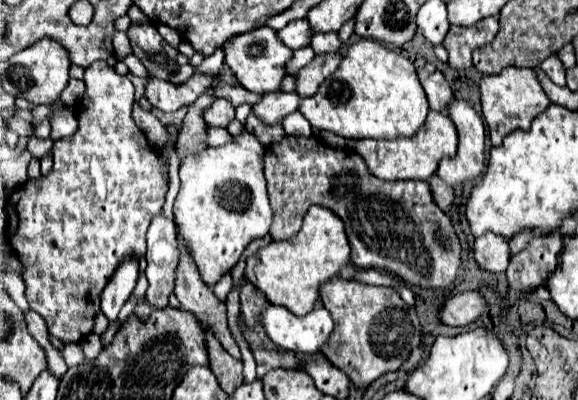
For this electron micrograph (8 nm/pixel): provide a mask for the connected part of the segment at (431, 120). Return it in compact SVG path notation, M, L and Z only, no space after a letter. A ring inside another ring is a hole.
M430 111L426 123L418 129L416 135L412 137L396 137L396 139L360 139L356 143L354 153L360 153L364 157L364 163L368 171L376 177L382 177L384 181L396 181L396 179L418 179L418 181L428 181L432 173L438 167L438 161L442 157L452 157L456 155L456 127L450 121L448 115Z

